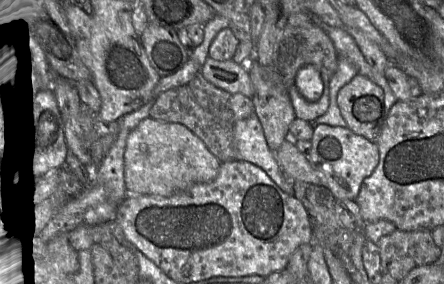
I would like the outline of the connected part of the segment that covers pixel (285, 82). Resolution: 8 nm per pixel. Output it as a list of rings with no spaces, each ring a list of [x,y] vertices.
[[[314,23],[302,26],[286,25],[271,65],[264,67],[255,60],[250,60],[247,65],[253,88],[253,95],[250,99],[271,151],[275,153],[279,149],[291,123],[296,119],[289,96],[289,87],[295,84],[298,71],[303,66],[314,65],[319,69],[322,80],[329,83],[338,68],[338,61],[339,57],[332,40],[323,29]]]

